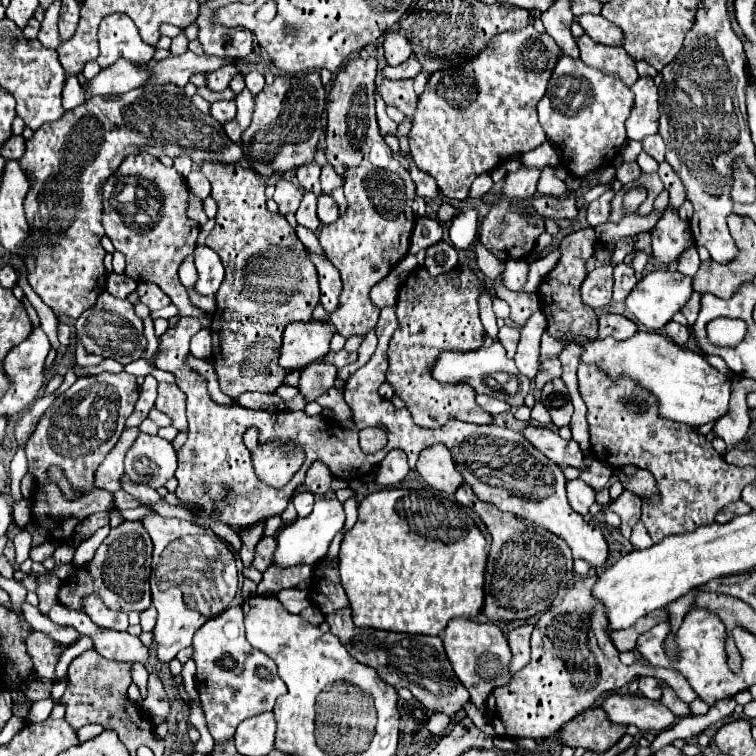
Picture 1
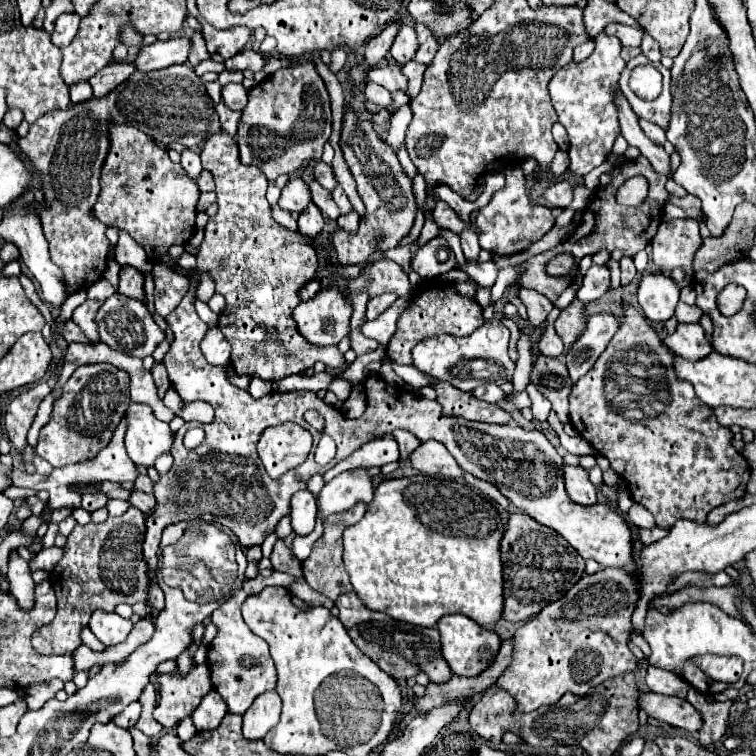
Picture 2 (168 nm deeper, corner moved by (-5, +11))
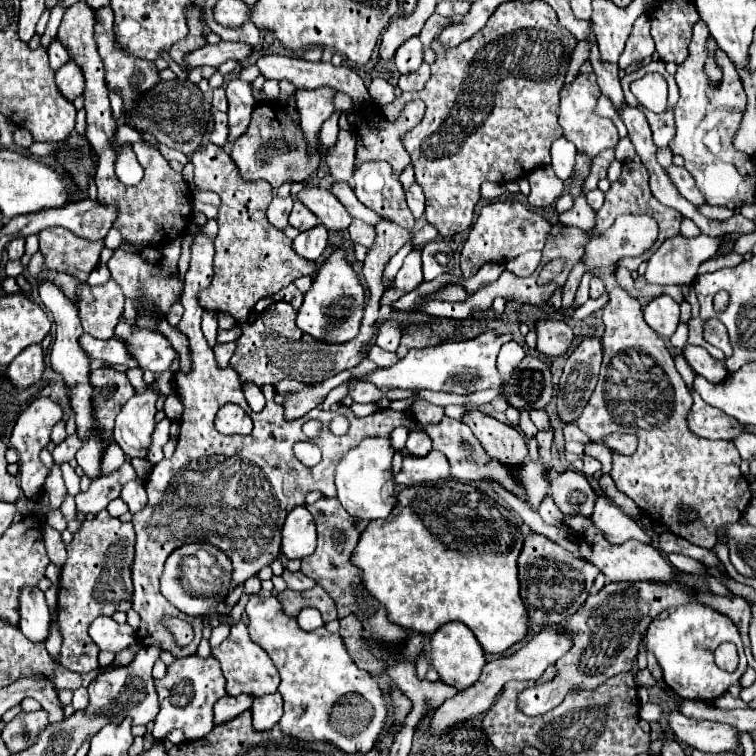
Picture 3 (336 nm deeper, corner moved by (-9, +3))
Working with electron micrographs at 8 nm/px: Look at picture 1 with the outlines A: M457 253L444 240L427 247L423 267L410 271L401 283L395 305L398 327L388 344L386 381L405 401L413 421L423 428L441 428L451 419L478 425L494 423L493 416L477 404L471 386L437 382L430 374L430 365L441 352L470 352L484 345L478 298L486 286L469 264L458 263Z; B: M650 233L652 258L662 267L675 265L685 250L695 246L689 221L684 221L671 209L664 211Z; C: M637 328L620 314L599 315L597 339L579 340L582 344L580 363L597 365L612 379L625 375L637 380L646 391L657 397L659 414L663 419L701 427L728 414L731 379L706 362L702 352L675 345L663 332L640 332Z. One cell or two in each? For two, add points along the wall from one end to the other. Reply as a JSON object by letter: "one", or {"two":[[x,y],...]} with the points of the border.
{"A":{"two":[[458,264],[448,272],[440,273],[436,276],[431,275],[422,268]]},"B":"one","C":{"two":[[638,331],[624,340],[617,340],[610,336],[597,339]]}}

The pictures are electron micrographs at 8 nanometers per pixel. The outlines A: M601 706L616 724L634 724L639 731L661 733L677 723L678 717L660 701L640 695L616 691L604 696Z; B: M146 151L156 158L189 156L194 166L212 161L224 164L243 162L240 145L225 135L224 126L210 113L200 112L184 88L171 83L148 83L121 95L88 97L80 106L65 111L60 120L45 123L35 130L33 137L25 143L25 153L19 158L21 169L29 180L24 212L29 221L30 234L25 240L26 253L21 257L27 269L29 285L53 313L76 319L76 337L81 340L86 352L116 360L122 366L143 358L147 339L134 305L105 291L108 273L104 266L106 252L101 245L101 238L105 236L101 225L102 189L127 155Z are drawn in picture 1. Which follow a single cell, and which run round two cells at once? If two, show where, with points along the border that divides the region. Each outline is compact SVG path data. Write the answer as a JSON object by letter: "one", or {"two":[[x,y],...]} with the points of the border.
{"A":"one","B":{"two":[[104,291],[100,293],[91,307],[75,318]]}}

